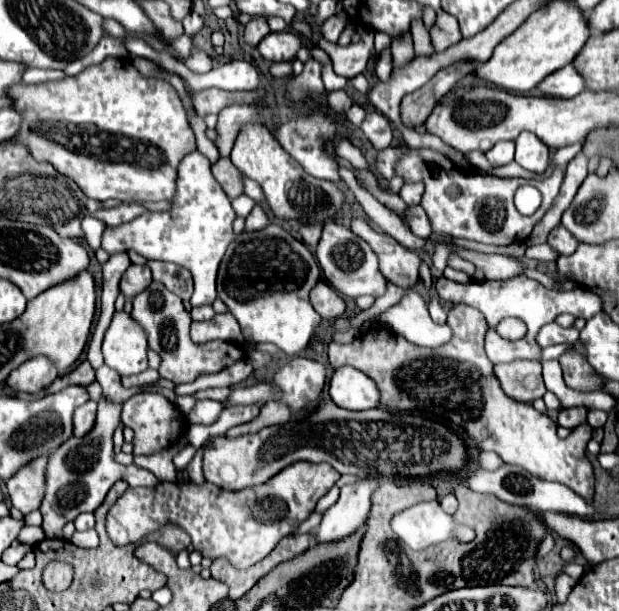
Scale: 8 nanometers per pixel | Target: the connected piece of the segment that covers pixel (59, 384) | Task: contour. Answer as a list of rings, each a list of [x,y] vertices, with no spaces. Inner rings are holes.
[[[83,361],[79,367],[75,367],[71,373],[67,373],[67,375],[63,375],[63,377],[59,377],[49,389],[47,389],[47,393],[57,393],[59,389],[63,389],[65,385],[89,385],[89,383],[93,383],[95,381],[95,371],[91,369],[91,365],[87,363],[87,361]]]

